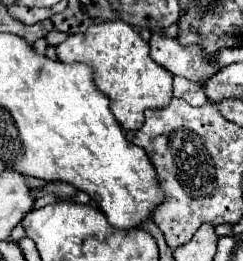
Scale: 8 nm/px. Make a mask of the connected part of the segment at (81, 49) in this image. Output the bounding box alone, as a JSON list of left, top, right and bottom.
[56,20,174,130]

